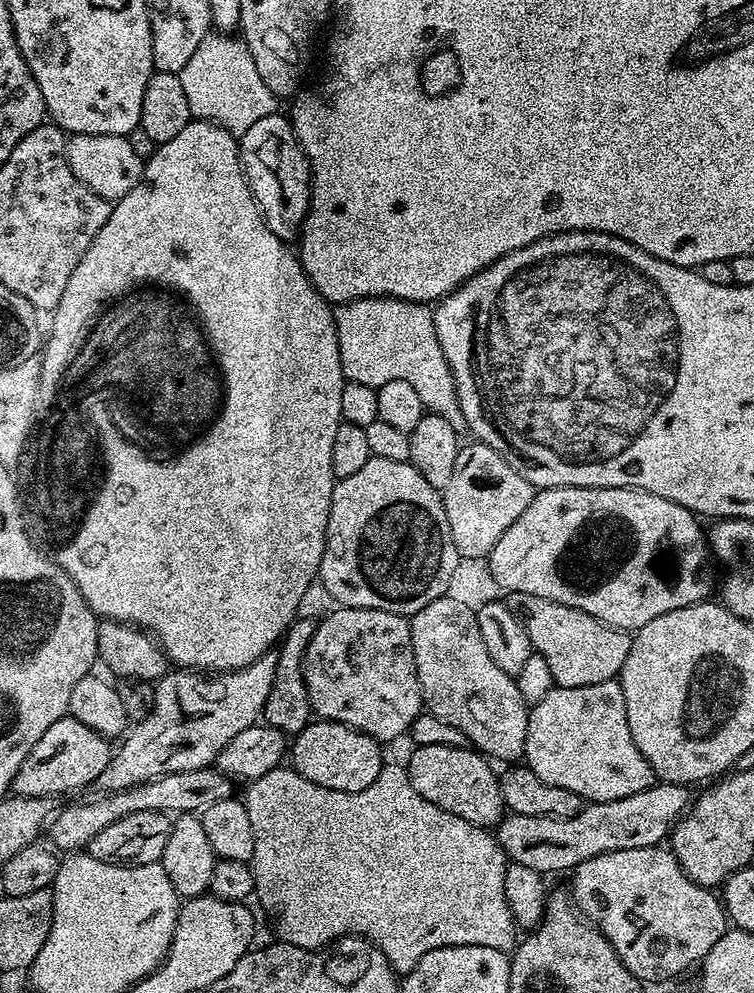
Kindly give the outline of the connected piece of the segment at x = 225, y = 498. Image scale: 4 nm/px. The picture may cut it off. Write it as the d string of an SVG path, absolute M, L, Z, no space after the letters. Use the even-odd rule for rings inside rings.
M191 119L184 129L174 134L170 142L159 145L151 157L146 160L144 165L143 177L133 186L133 188L112 204L110 218L106 218L106 226L98 230L98 238L90 242L90 250L82 254L82 262L74 266L74 274L70 274L70 282L66 282L66 290L62 290L62 298L58 306L51 313L52 333L47 333L46 339L42 344L42 355L40 361L40 395L38 397L38 408L42 415L39 417L38 437L46 442L50 448L50 455L44 466L44 483L53 485L57 490L62 490L62 496L68 501L68 508L73 514L88 512L82 516L79 535L74 535L65 548L55 551L54 559L56 565L78 586L82 598L92 607L92 611L97 617L106 620L118 620L122 624L135 624L137 628L151 634L158 641L161 648L168 655L169 661L173 665L179 666L184 670L203 670L208 674L217 672L236 672L239 668L250 666L262 654L273 651L284 638L284 633L297 619L300 603L304 600L304 595L308 592L308 587L320 575L320 563L324 553L324 543L326 542L326 530L328 529L328 515L330 514L330 502L332 501L332 485L334 477L330 458L334 447L334 434L340 425L342 414L342 386L346 383L342 362L338 354L338 334L336 333L336 318L333 305L318 294L318 290L312 285L312 280L304 273L304 268L300 264L300 257L295 251L292 252L287 243L278 239L266 226L262 214L258 210L256 200L252 196L252 191L248 185L248 180L244 176L244 167L240 165L240 145L237 137L231 131L223 128L220 124L214 124L211 120ZM84 332L105 332L108 336L80 336ZM168 478L176 484L172 484L172 500L166 500L166 508L158 500L158 480Z

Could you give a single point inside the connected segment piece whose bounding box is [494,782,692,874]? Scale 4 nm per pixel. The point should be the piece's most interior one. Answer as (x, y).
(545, 844)

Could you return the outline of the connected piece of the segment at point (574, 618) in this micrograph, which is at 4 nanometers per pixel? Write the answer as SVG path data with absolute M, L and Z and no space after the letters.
M510 592L507 593L506 603L510 611L522 622L533 649L540 652L542 658L546 658L546 662L549 663L553 685L561 688L594 686L598 682L619 677L622 666L626 662L626 654L630 654L632 645L632 636L627 631L612 628L574 606L562 606L558 602L550 602L550 598L538 598L538 594Z

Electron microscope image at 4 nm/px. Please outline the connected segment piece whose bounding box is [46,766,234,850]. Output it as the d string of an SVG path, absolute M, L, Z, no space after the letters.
M215 766L198 770L178 770L174 774L166 774L141 784L135 784L126 790L96 794L93 800L80 800L77 804L68 804L61 812L59 809L51 817L46 828L46 836L53 840L51 843L57 849L80 850L87 846L90 838L94 838L94 834L98 834L98 830L110 826L110 822L118 822L118 818L126 818L126 814L138 814L142 810L169 814L196 814L214 806L214 802L233 799L232 787L234 787L232 777L224 775Z

